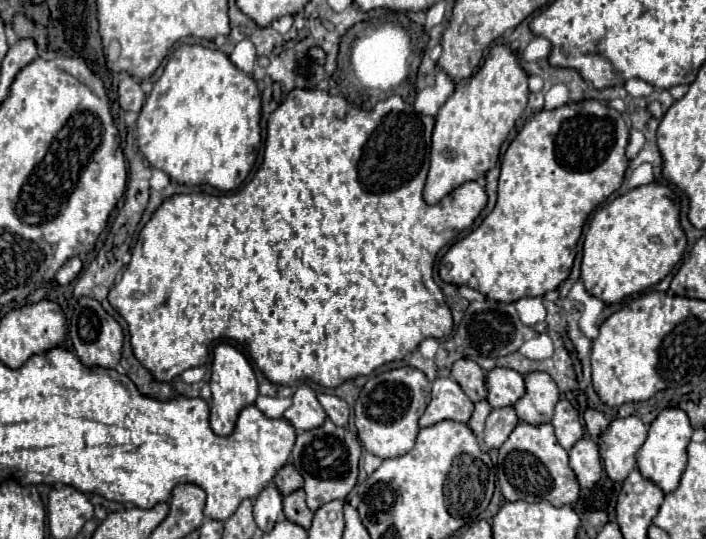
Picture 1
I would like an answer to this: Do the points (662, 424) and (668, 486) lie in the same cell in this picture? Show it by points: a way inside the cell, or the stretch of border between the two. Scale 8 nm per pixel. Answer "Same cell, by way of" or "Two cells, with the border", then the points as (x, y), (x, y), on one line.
Same cell, by way of (672, 432), (675, 469)

